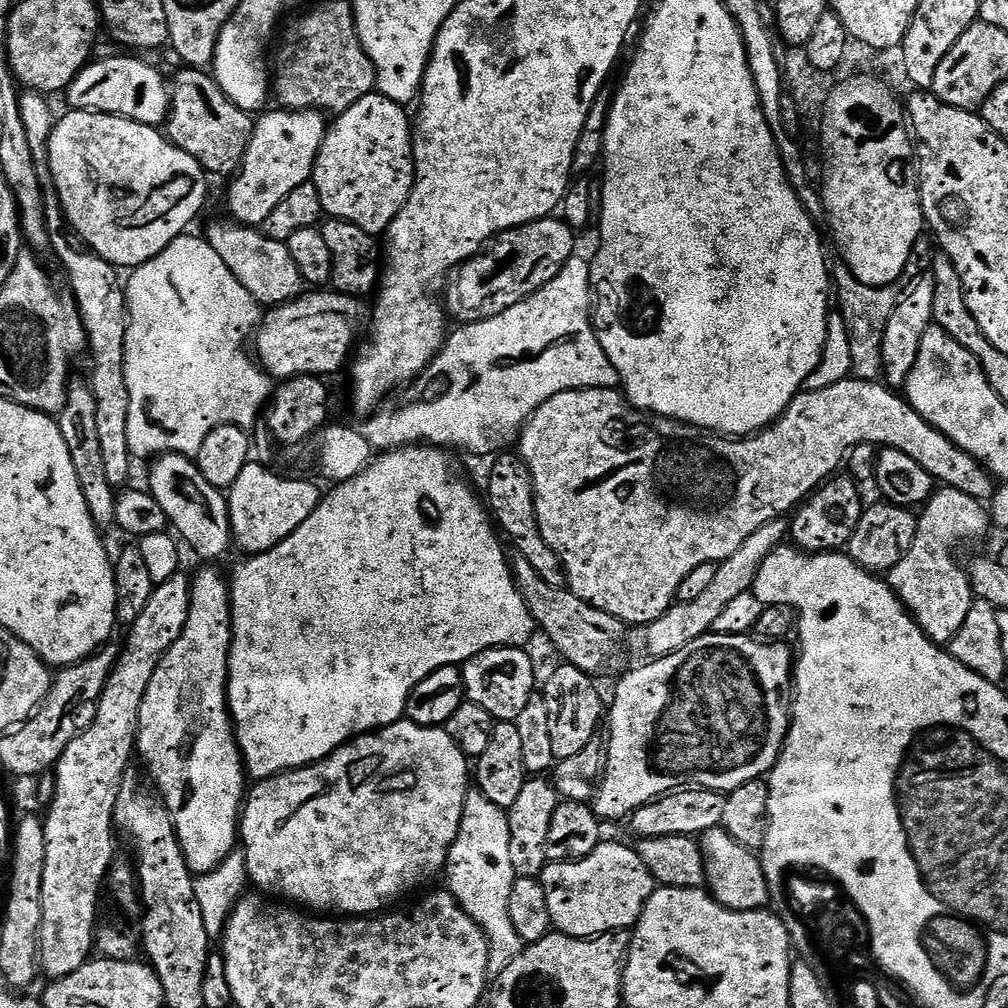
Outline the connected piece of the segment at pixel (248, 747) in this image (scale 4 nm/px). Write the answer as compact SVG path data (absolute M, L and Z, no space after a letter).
M435 446L393 448L385 451L383 454L377 455L372 463L368 465L368 468L362 470L362 474L358 474L346 482L335 485L331 489L333 492L329 496L327 493L321 499L319 506L310 514L310 518L306 518L306 522L302 522L302 526L298 526L298 530L294 530L294 534L290 534L282 542L278 542L278 546L274 546L270 550L249 555L233 570L232 580L230 576L230 591L232 593L232 645L230 646L230 654L228 655L228 713L232 715L232 727L236 730L236 741L240 747L240 755L244 757L244 766L247 775L253 781L269 780L272 776L280 776L284 772L293 772L296 768L305 768L307 764L316 764L320 760L325 760L330 753L339 750L349 740L355 740L357 736L367 736L369 732L377 731L391 724L397 724L398 721L405 719L404 707L414 690L414 686L418 686L418 682L422 682L422 678L434 674L434 670L445 668L451 664L463 666L467 660L473 660L475 656L491 648L518 648L527 645L526 642L531 638L532 632L535 633L537 631L537 626L533 622L530 610L522 598L520 588L516 585L516 577L512 574L510 556L504 553L505 541L502 539L501 533L498 531L497 525L494 523L485 501L481 497L479 500L476 497L475 490L470 485L463 484L456 477L456 472L452 469L452 460L448 456L451 455L445 449Z

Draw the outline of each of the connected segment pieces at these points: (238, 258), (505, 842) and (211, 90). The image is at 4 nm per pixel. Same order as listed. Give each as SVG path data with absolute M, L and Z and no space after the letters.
M235 219L220 220L217 224L212 224L206 231L206 239L210 246L214 246L214 251L218 258L246 286L246 290L256 303L261 306L275 306L284 304L287 300L295 300L301 295L305 287L304 279L298 274L298 266L294 266L294 258L290 258L290 250L287 243L282 240L275 240L265 234L263 230L256 226L241 224Z
M478 790L469 791L464 803L458 838L454 838L448 851L447 876L447 891L486 934L491 967L505 968L522 947L518 930L514 930L514 922L510 922L510 890L514 890L517 877L510 862L510 822L507 811L494 806L494 802Z
M185 67L176 77L171 77L170 91L172 106L168 109L166 135L173 144L178 145L190 158L194 158L204 171L216 176L235 177L240 171L250 138L254 120L243 112L218 86L218 82L207 71Z

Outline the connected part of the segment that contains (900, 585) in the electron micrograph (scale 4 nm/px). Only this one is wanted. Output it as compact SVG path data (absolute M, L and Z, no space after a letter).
M937 487L919 513L914 546L906 550L906 558L902 558L898 566L894 566L886 573L888 585L895 590L898 599L904 603L904 609L916 620L916 625L938 645L951 645L954 634L962 630L962 622L966 622L966 614L970 614L970 606L974 599L969 573L965 565L963 568L955 560L956 551L963 544L976 544L979 540L986 539L988 528L990 529L990 512L981 501L970 498L970 494L962 494L962 490Z

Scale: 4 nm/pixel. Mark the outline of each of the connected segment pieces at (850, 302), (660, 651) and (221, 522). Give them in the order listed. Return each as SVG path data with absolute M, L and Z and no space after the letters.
M837 263L831 269L831 279L834 281L834 292L840 295L840 308L846 330L850 334L850 356L852 358L852 376L857 380L879 381L884 375L882 362L882 338L886 330L886 322L890 322L890 314L898 306L902 295L899 283L888 284L885 288L871 288L858 278L852 276L852 271L843 264Z
M787 519L771 520L766 526L762 526L762 530L750 534L750 538L746 538L746 542L738 548L737 553L716 565L714 582L710 582L710 587L699 598L694 598L694 602L673 603L672 607L666 610L666 614L662 614L662 618L658 618L653 624L643 625L644 644L649 652L647 655L652 658L669 656L682 650L682 646L690 646L694 638L707 636L728 603L738 598L738 594L753 591L762 562L766 562L768 555L785 543L789 532L790 524Z
M167 455L155 461L152 473L148 476L147 487L152 497L162 506L169 525L175 535L185 545L189 544L204 562L216 562L230 548L230 521L228 518L228 498L221 489L210 486L202 478L202 470L195 459L187 456Z

